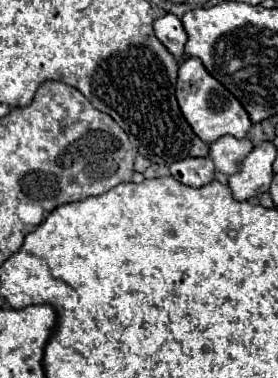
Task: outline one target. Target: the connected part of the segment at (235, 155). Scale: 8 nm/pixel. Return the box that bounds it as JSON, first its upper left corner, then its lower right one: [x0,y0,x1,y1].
[209,136,253,174]

